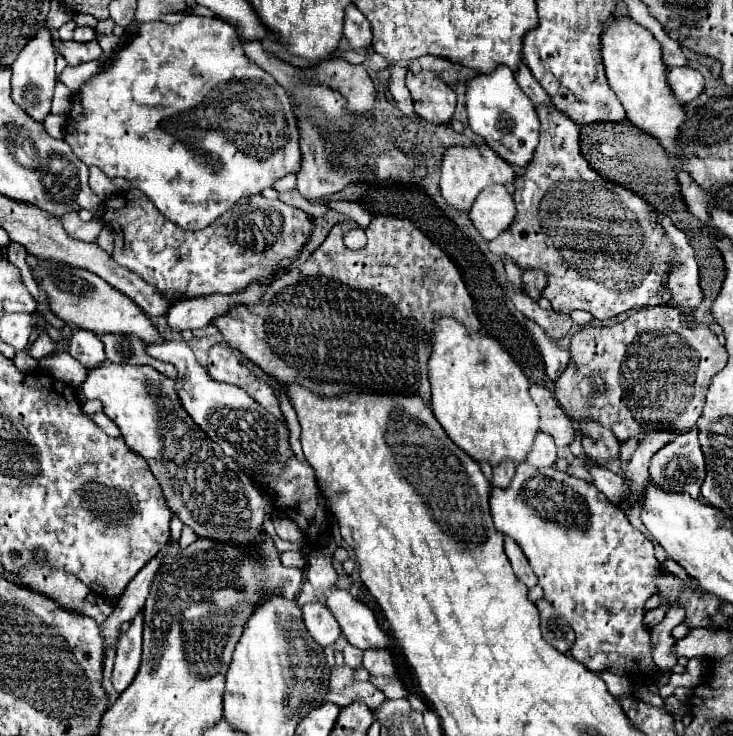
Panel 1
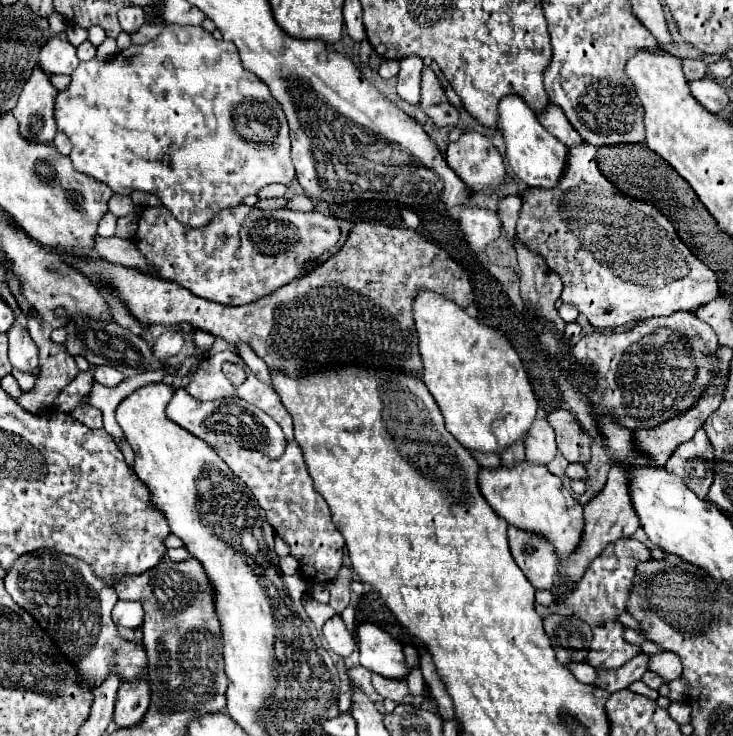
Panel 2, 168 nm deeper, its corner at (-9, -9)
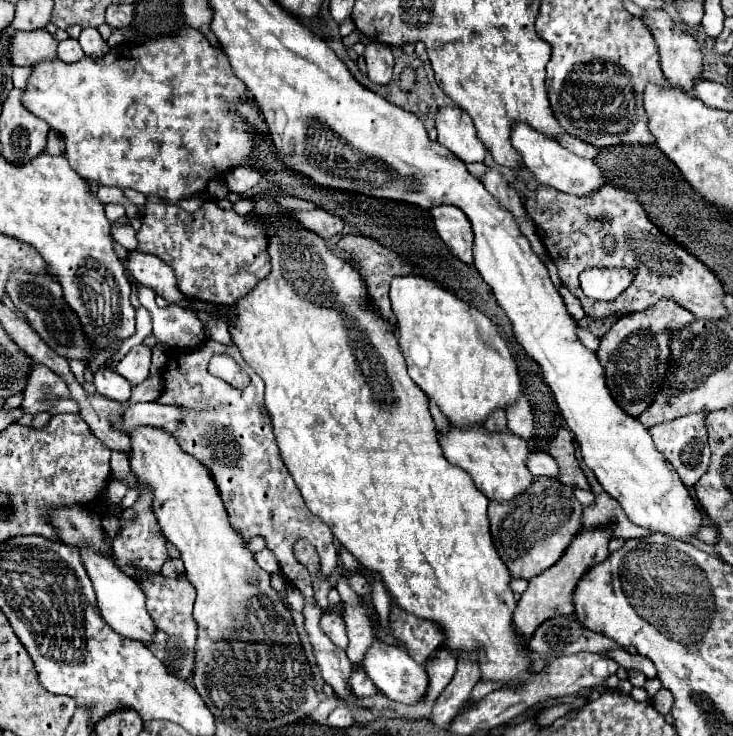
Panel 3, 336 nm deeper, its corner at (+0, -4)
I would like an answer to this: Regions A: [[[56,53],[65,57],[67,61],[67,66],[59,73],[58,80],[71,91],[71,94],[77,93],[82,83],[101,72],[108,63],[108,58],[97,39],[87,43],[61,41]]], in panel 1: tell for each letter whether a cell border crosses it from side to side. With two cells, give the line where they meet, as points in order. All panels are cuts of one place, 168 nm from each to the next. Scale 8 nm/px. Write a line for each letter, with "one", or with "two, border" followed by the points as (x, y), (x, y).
A: two, border (104, 56), (75, 65), (67, 65)

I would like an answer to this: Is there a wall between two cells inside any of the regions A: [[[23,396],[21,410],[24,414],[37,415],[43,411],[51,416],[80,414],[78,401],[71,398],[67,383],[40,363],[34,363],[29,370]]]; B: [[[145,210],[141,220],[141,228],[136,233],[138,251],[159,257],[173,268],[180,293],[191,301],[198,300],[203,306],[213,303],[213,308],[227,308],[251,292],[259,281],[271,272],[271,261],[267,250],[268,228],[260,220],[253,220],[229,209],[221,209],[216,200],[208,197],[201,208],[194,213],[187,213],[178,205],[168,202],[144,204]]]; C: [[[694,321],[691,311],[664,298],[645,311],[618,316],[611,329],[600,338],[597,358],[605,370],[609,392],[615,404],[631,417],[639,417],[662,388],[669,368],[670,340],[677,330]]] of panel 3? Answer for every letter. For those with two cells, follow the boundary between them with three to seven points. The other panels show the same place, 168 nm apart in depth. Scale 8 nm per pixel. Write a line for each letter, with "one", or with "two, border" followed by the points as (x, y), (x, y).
A: one
B: one
C: one

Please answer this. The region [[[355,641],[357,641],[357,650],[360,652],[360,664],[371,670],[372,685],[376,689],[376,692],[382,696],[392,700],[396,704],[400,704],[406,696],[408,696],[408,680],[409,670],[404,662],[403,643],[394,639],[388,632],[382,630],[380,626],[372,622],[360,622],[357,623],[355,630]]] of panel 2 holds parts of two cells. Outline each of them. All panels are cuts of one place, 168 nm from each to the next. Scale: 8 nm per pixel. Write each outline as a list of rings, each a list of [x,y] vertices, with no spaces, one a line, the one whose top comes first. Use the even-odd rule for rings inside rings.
[[[372,622],[357,623],[355,633],[361,666],[386,678],[407,678],[401,641]]]
[[[375,673],[371,675],[372,685],[382,698],[387,698],[396,704],[400,704],[408,696],[409,682],[406,678],[386,678],[382,674]]]

